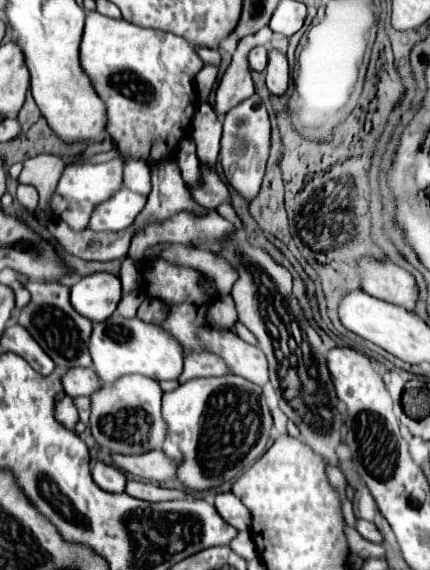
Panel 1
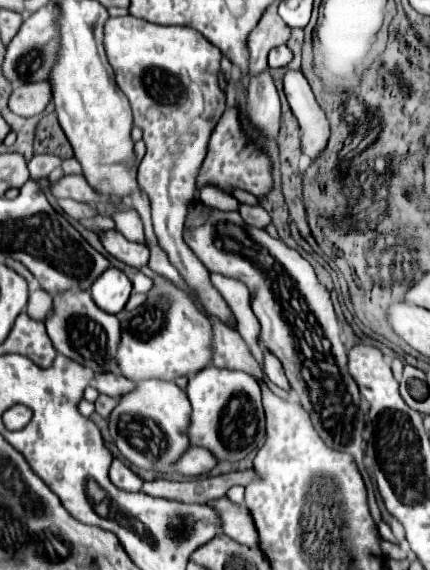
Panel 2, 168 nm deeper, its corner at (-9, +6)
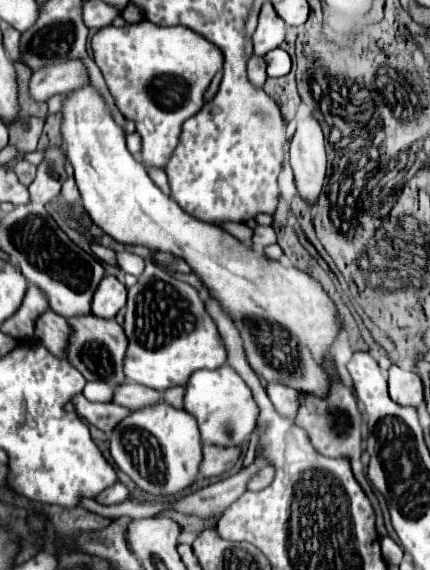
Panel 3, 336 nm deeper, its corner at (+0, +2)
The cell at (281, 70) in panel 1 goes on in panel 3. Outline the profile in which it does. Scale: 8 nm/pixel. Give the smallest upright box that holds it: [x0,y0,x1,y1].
[291,117,327,205]

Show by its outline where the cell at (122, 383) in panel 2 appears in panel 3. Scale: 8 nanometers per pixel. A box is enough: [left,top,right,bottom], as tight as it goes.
[113,383,163,409]

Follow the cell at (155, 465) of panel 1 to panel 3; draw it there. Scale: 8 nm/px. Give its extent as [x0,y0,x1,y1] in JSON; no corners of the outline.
[201,445,243,477]

